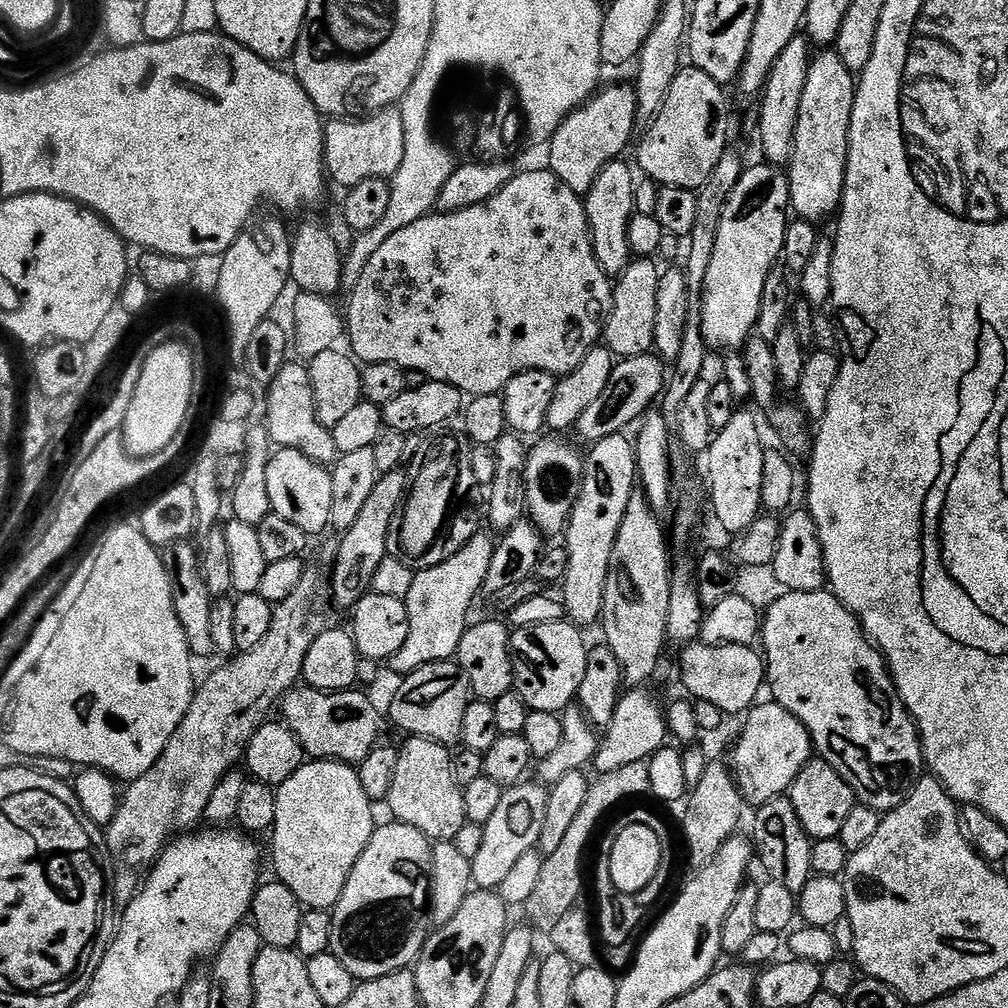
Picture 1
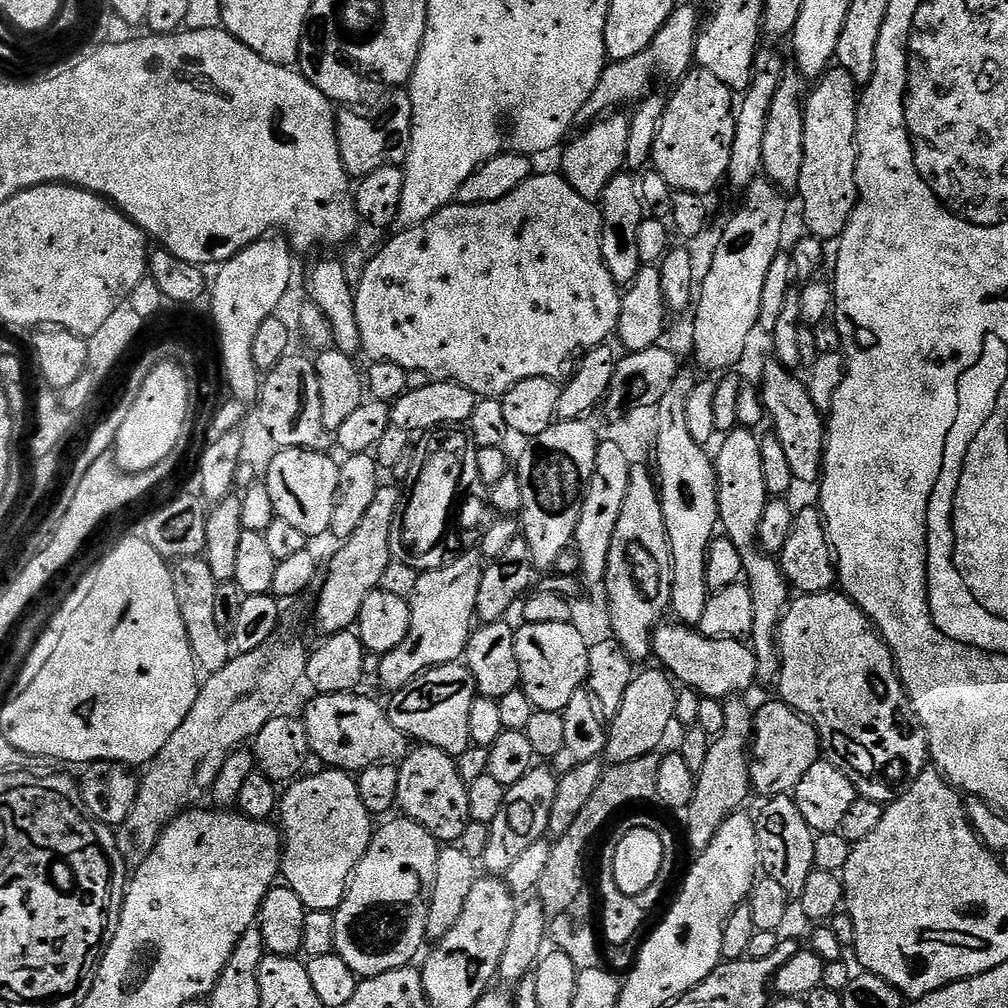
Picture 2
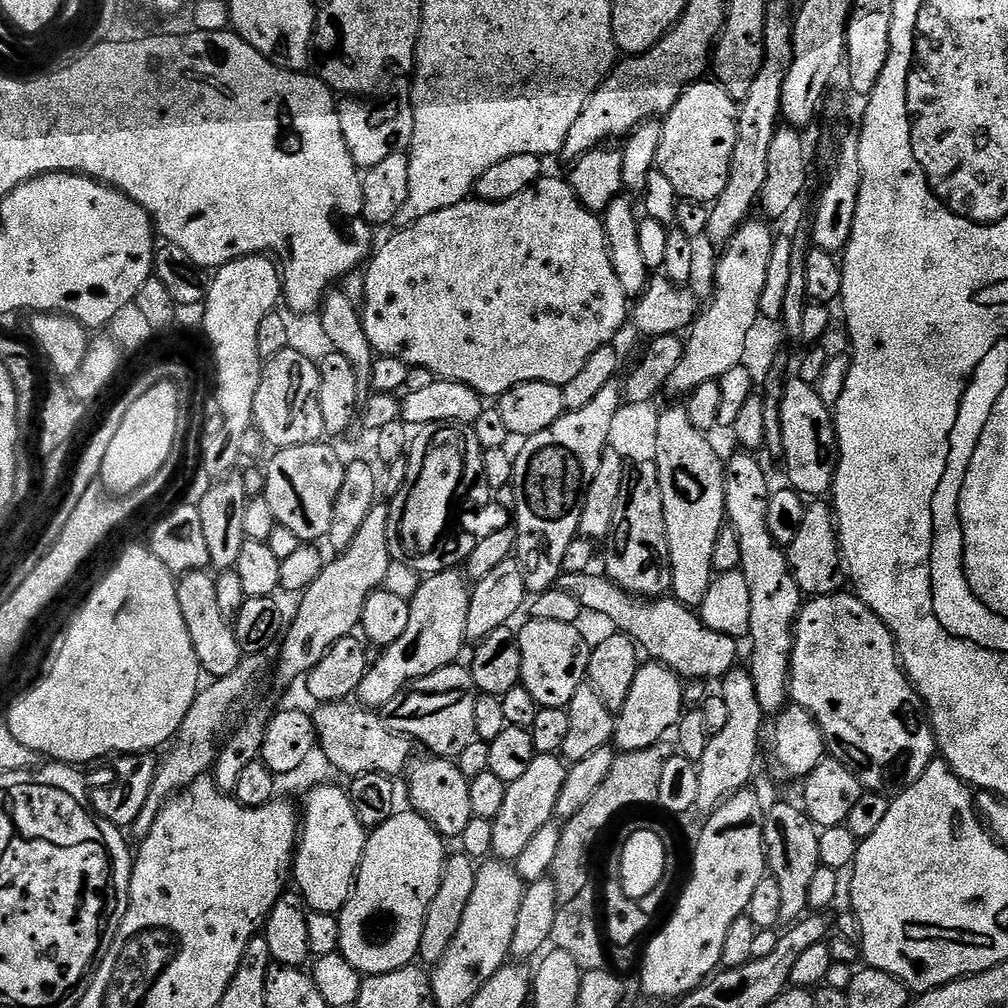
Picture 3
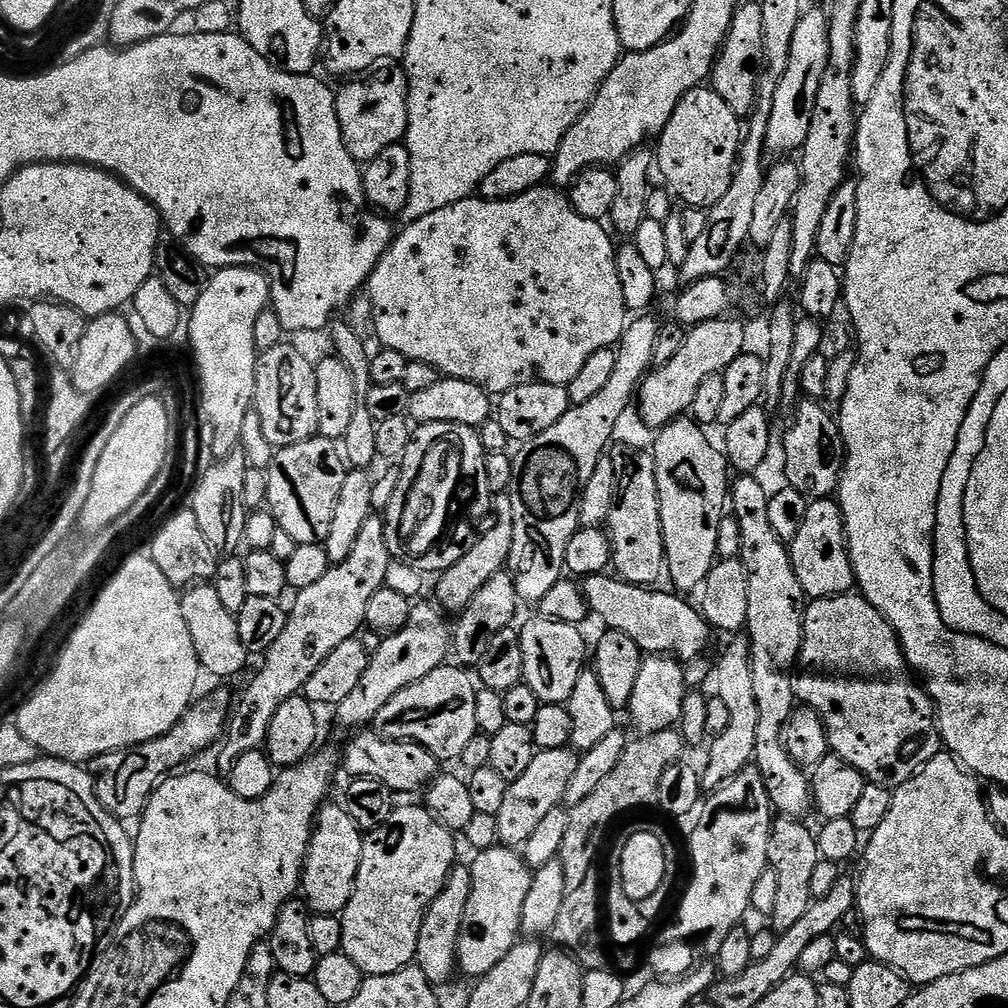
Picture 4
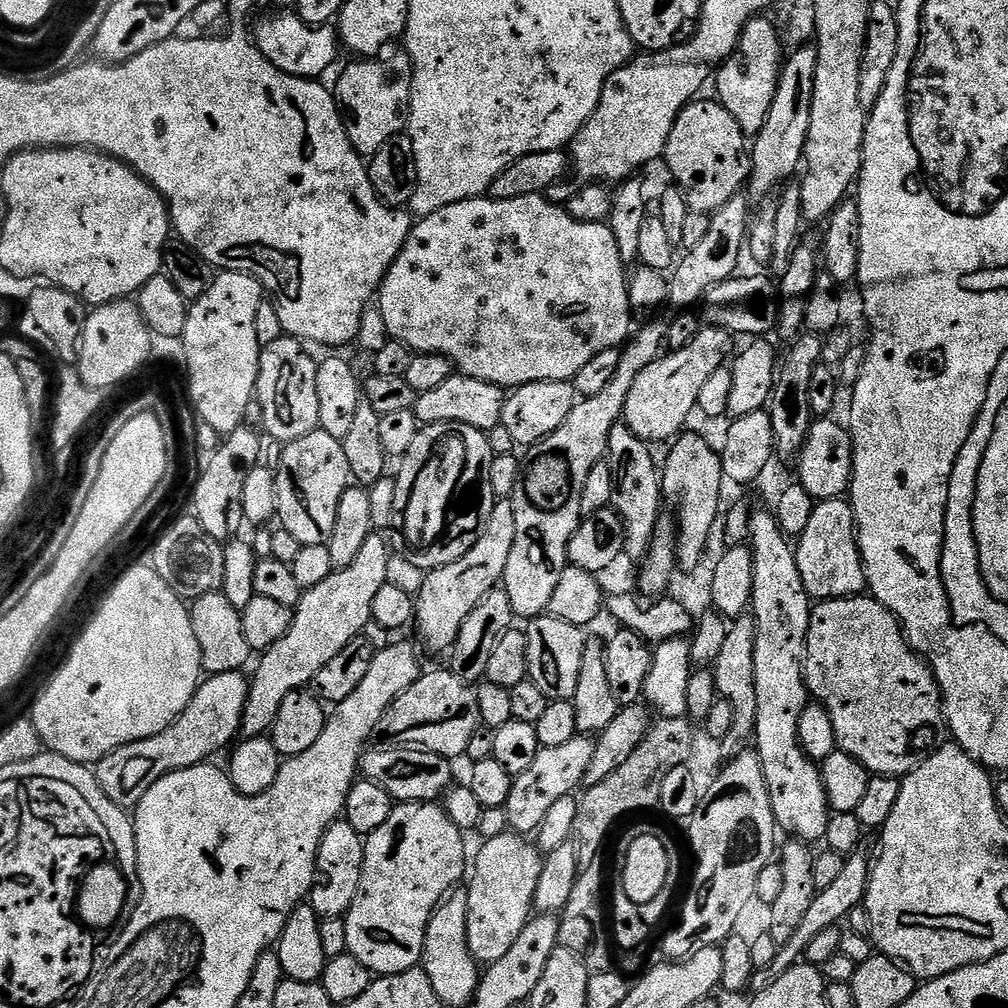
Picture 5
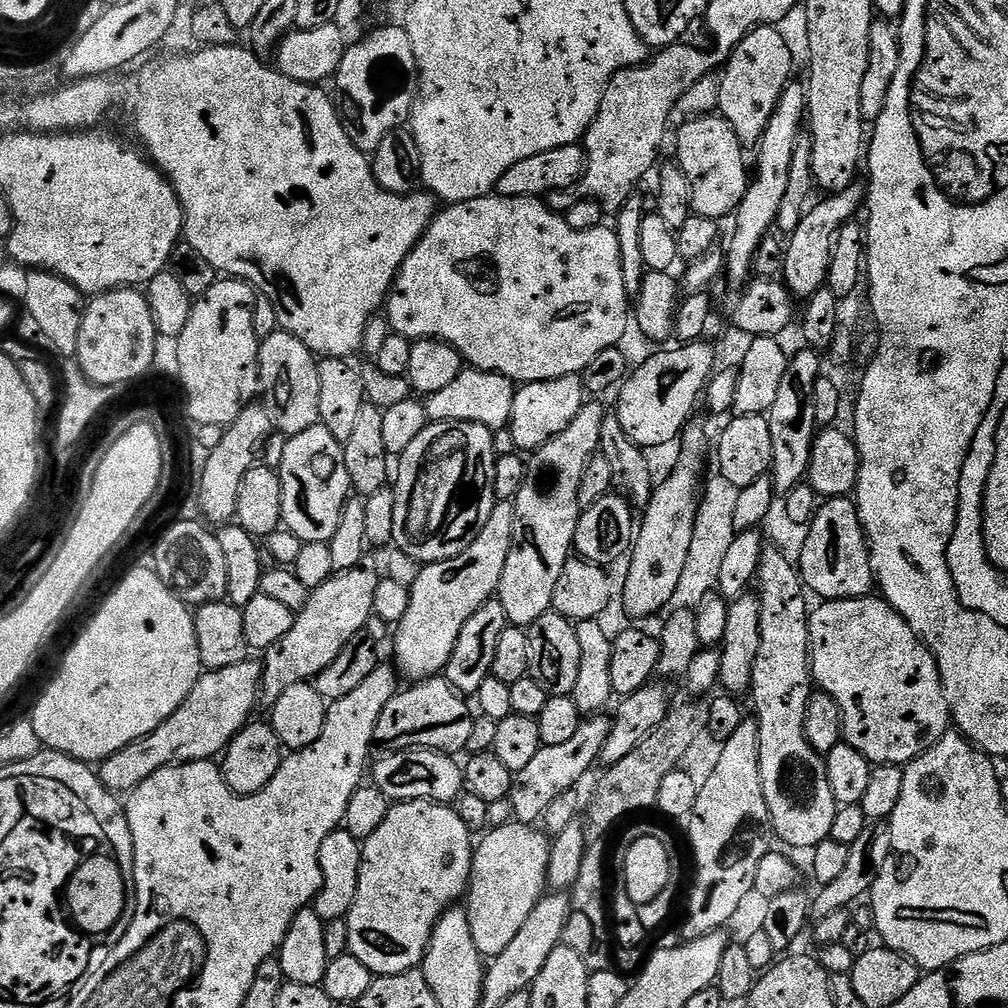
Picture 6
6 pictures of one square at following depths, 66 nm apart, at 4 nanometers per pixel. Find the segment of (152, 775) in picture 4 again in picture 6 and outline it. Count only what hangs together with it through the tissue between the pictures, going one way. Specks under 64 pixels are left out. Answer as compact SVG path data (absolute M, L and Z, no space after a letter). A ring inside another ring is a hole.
M249 658L213 672L201 671L186 702L182 702L182 706L178 706L178 710L174 710L174 714L170 714L170 718L166 718L158 730L146 734L146 738L130 742L103 760L98 768L101 782L114 793L127 794L146 782L150 774L166 766L219 757L227 749L228 743L249 723L251 716L248 715L258 708L260 679L264 670L254 660Z

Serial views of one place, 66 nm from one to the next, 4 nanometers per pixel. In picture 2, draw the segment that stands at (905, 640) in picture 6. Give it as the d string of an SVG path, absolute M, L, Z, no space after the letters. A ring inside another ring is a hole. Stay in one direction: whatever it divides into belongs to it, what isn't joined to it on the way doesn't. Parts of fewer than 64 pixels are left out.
M829 590L827 592L813 592L811 594L800 594L784 609L784 615L780 617L780 630L778 633L778 647L780 649L780 671L778 673L778 685L780 684L779 699L789 704L795 712L800 713L804 719L815 726L816 733L820 739L820 750L823 759L829 760L856 788L857 797L873 800L882 805L893 804L901 794L909 788L922 774L929 763L928 739L912 710L912 704L908 701L908 692L900 681L900 673L896 670L896 662L892 659L892 652L888 649L879 632L872 626L872 621L850 597L845 596L843 591Z

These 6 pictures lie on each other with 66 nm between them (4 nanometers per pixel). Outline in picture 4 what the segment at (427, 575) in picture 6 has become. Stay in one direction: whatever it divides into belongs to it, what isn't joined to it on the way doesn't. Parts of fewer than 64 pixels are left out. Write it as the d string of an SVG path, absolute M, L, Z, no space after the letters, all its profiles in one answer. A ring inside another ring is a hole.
M500 494L494 500L494 516L496 512L496 521L492 528L488 528L479 533L472 545L468 547L468 552L454 566L450 566L446 571L439 573L436 584L436 596L441 609L447 610L452 614L463 612L464 607L471 602L474 594L494 578L508 563L510 546L514 546L514 506L512 505L511 495Z

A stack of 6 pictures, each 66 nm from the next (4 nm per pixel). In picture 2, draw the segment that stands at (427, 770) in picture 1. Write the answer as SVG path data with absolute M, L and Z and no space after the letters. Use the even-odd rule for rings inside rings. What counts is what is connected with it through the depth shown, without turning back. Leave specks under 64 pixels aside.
M416 746L398 764L398 798L396 808L407 819L422 826L441 845L452 846L460 841L469 824L470 798L468 785L458 774L456 761L437 748Z

